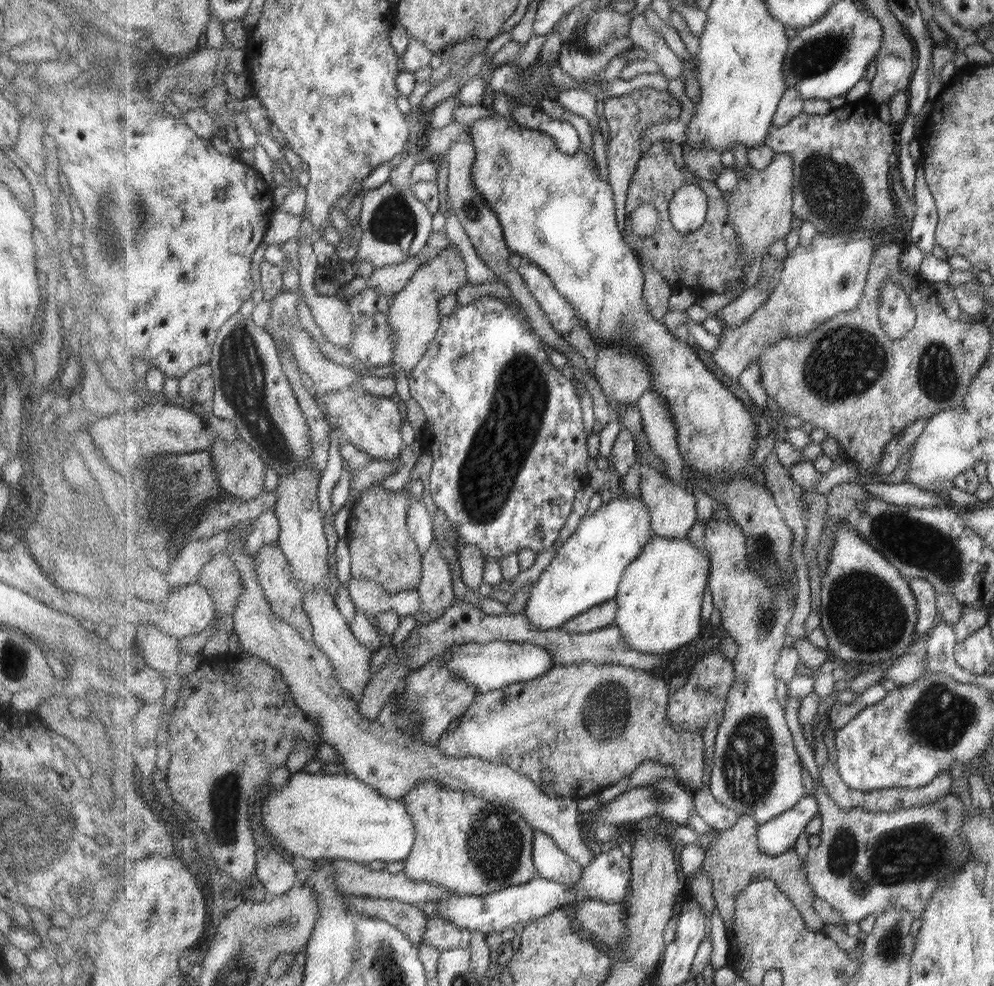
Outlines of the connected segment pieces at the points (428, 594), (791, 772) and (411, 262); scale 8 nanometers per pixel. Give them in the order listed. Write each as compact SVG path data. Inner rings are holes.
M437 540L423 556L423 579L417 587L421 596L420 612L441 617L455 602L453 572Z
M729 517L729 520L711 518L705 524L703 546L711 556L711 578L709 588L714 607L721 613L721 626L735 640L738 646L735 665L735 684L727 696L725 716L719 722L715 736L715 750L710 778L711 794L722 804L737 812L739 816L751 816L757 823L764 824L782 816L798 806L807 797L803 786L803 764L793 744L791 730L787 726L785 701L777 700L777 676L775 665L781 657L781 650L787 643L785 628L793 618L793 605L797 595L796 582L769 586L767 578L751 568L747 550L747 534L741 524Z
M415 256L401 264L374 268L371 276L367 278L368 288L375 288L375 292L385 296L394 296L407 286L409 279L421 266L419 256Z

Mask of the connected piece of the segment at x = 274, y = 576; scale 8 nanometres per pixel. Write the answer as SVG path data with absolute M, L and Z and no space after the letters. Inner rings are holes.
M265 544L255 554L255 563L257 563L257 576L259 577L261 587L263 587L265 596L276 615L298 629L305 640L313 640L313 624L311 624L311 619L307 617L306 610L303 608L304 592L300 582L297 578L294 578L293 568L291 568L290 561L283 549L278 544Z

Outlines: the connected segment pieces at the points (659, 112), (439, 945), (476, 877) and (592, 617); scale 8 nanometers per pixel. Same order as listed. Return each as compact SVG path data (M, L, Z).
M643 87L635 89L625 96L613 97L604 103L604 116L608 123L608 180L611 187L614 188L614 199L616 202L616 212L618 213L619 228L625 233L628 201L628 191L630 190L631 181L636 173L639 161L649 149L648 142L645 142L645 135L648 129L654 125L659 125L667 118L679 118L683 112L683 104L671 96L668 91L657 90L653 87Z
M433 917L427 922L427 932L425 932L422 945L435 947L440 953L452 949L471 948L471 938L473 934L466 928L461 928L443 917Z
M421 782L417 784L417 788L413 788L407 796L403 798L404 802L408 805L408 810L412 818L414 818L414 824L416 825L416 842L411 855L404 860L404 872L407 877L410 877L416 882L429 882L439 887L442 887L445 891L453 892L455 895L467 896L485 896L491 892L497 892L499 890L531 883L538 877L538 871L534 864L534 830L514 809L508 808L505 805L493 804L490 801L482 800L482 797L475 796L473 792L467 790L451 790L449 786L443 786L439 782Z
M614 599L599 607L591 608L591 611L568 620L563 628L571 634L583 634L616 624L618 610L616 602L617 600Z

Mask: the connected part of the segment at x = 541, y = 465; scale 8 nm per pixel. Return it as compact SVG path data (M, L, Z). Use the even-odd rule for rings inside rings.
M490 295L479 297L471 304L459 305L452 314L441 317L439 331L429 351L407 378L412 398L417 401L426 416L425 432L430 436L422 441L423 449L433 458L429 478L429 502L432 507L445 511L449 522L455 526L455 530L459 530L465 543L479 546L486 560L500 559L523 549L531 549L536 553L551 549L569 520L579 488L583 488L589 481L587 420L583 420L583 396L579 396L579 388L575 388L573 378L565 378L563 372L551 364L550 354L543 348L540 336L529 328L531 324L529 320L525 320L521 311L522 305L517 299L514 303L503 302Z

